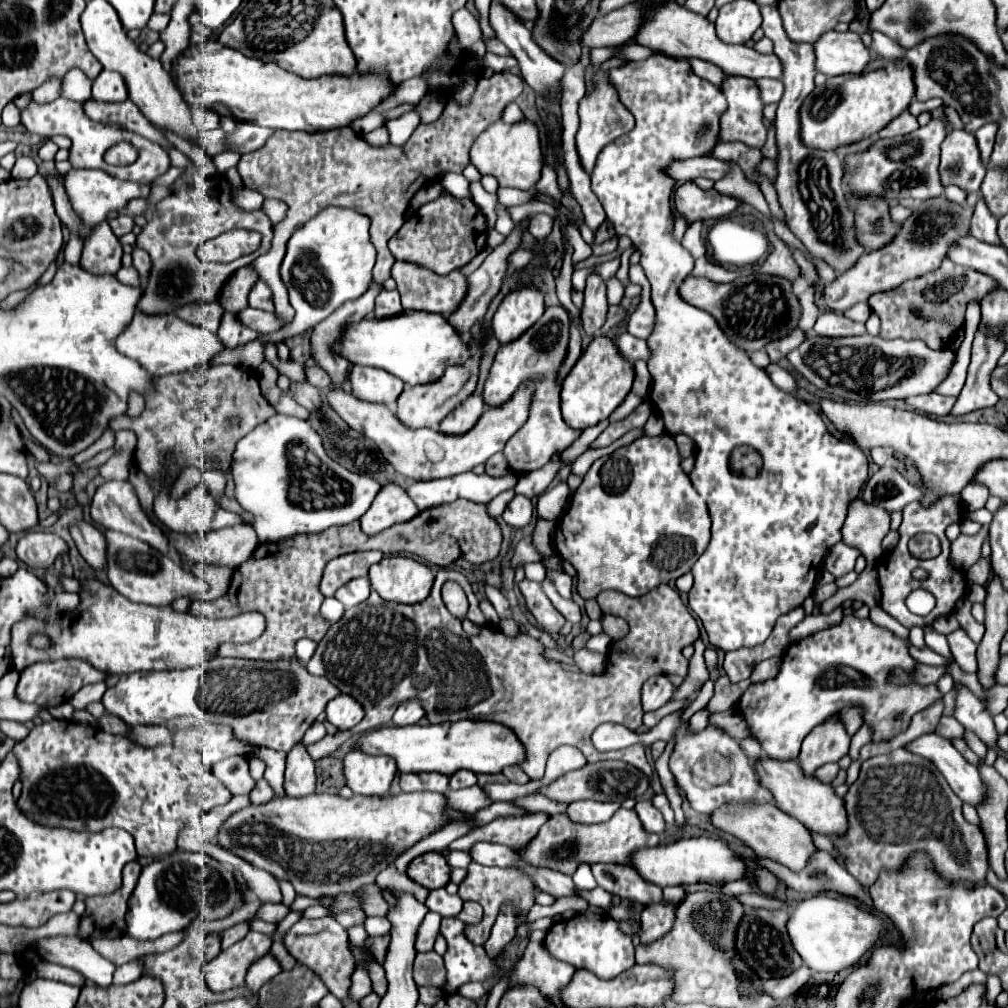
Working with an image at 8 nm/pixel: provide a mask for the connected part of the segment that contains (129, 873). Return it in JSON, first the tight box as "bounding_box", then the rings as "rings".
{"bounding_box":[79,862,141,940],"rings":[[[131,862],[123,868],[123,882],[115,892],[107,896],[87,898],[87,912],[83,914],[79,924],[79,938],[93,940],[93,938],[125,936],[127,900],[137,884],[139,874],[141,874],[141,864]]]}

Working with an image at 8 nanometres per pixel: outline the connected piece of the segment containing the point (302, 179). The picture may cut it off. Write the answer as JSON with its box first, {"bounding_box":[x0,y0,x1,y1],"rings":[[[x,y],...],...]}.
{"bounding_box":[237,72,523,322],"rings":[[[499,72],[491,78],[481,78],[469,104],[463,106],[449,102],[439,120],[431,124],[419,124],[403,146],[369,146],[353,128],[335,128],[331,132],[315,134],[273,130],[259,150],[243,154],[237,164],[243,184],[247,188],[259,190],[265,198],[275,198],[289,206],[285,220],[273,226],[275,236],[271,250],[251,262],[259,278],[265,280],[267,286],[273,290],[275,312],[287,322],[291,322],[295,314],[279,276],[279,264],[285,254],[285,244],[295,228],[301,228],[327,206],[353,208],[359,214],[371,218],[369,234],[371,244],[377,250],[373,282],[383,284],[391,276],[391,264],[395,262],[387,248],[387,242],[405,222],[403,214],[413,198],[413,186],[417,192],[429,180],[439,180],[447,172],[461,174],[471,162],[469,150],[475,144],[479,132],[501,120],[505,106],[513,102],[521,92],[523,80],[521,76],[515,76],[511,72]]]}

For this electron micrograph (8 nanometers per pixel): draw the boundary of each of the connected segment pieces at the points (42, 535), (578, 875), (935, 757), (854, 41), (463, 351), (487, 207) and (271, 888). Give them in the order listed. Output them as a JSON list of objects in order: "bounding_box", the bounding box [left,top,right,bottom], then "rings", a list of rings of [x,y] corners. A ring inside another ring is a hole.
[{"bounding_box":[16,530,67,568],"rings":[[[30,530],[21,537],[16,546],[18,560],[31,568],[49,568],[59,554],[67,554],[67,544],[51,534],[41,530]],[[38,556],[38,560],[35,557]]]},{"bounding_box":[573,866,597,890],"rings":[[[579,866],[577,872],[575,872],[575,876],[573,876],[573,880],[575,880],[575,885],[579,889],[591,890],[597,886],[597,882],[593,874],[591,874],[589,866]]]},{"bounding_box":[903,732,983,806],"rings":[[[929,732],[905,744],[903,748],[933,762],[939,768],[939,772],[945,776],[951,790],[963,802],[969,802],[975,806],[977,800],[983,798],[983,782],[979,780],[977,766],[969,764],[947,738],[941,738],[939,734]]]},{"bounding_box":[815,32,871,76],"rings":[[[827,32],[823,40],[815,42],[817,72],[839,76],[839,74],[861,74],[871,62],[869,48],[861,42],[855,32]]]},{"bounding_box":[337,310,473,386],"rings":[[[405,310],[387,320],[369,318],[359,324],[349,324],[343,338],[337,342],[337,350],[353,364],[381,368],[405,384],[415,386],[437,382],[449,366],[459,366],[471,360],[473,342],[463,338],[439,312]]]},{"bounding_box":[471,182,497,228],"rings":[[[479,182],[471,184],[471,192],[473,192],[473,202],[479,206],[479,210],[483,212],[483,216],[487,218],[487,226],[495,228],[495,220],[497,220],[497,214],[495,214],[497,198],[491,196],[489,192],[485,192]]]},{"bounding_box":[205,844,281,902],"rings":[[[207,844],[205,846],[205,852],[219,860],[221,864],[227,864],[229,868],[235,868],[235,872],[239,872],[243,876],[243,880],[247,882],[249,886],[249,892],[253,892],[261,902],[281,902],[281,892],[279,892],[279,882],[263,872],[261,868],[255,868],[253,864],[249,864],[247,860],[235,856],[233,852],[227,852],[223,850],[221,846],[217,844]]]}]

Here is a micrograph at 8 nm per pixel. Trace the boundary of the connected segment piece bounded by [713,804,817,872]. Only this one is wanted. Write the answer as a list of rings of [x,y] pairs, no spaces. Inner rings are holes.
[[[759,804],[759,808],[721,808],[713,814],[713,824],[751,846],[761,858],[769,858],[787,866],[789,870],[803,870],[811,856],[817,852],[811,832],[793,816],[777,808],[775,804]]]

